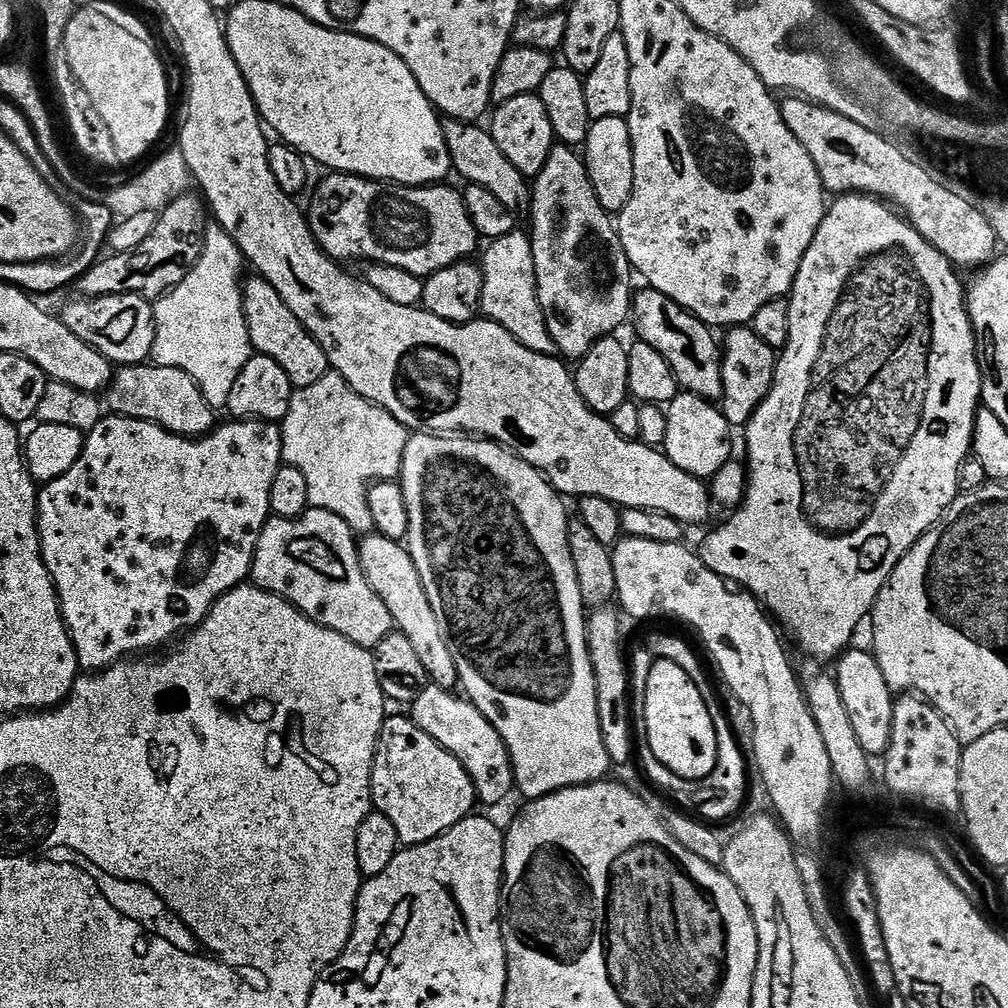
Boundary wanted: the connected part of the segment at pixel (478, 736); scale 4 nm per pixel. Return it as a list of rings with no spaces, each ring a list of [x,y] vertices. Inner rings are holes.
[[[430,686],[411,705],[410,719],[438,746],[442,746],[470,774],[476,787],[476,794],[481,805],[500,804],[511,792],[514,792],[516,775],[512,773],[512,759],[508,757],[506,746],[494,730],[494,726],[480,711],[472,705],[472,701],[463,695],[446,688]]]

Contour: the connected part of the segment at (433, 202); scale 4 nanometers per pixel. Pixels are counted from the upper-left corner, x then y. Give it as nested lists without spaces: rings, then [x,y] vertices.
[[[338,172],[328,174],[328,177],[321,182],[316,188],[316,193],[312,196],[308,208],[306,204],[306,215],[308,217],[308,225],[314,234],[316,241],[320,243],[320,249],[325,252],[330,259],[337,262],[348,262],[344,260],[364,260],[363,262],[371,262],[373,264],[385,264],[386,266],[398,266],[398,270],[406,270],[410,274],[421,278],[427,278],[438,270],[446,270],[451,264],[459,264],[467,261],[476,252],[476,240],[478,241],[478,233],[474,222],[470,218],[470,214],[466,210],[466,202],[464,201],[463,191],[455,192],[452,188],[447,188],[447,183],[430,184],[427,186],[413,186],[411,184],[393,184],[391,182],[381,182],[379,180],[367,180],[365,176],[350,176],[346,172]]]

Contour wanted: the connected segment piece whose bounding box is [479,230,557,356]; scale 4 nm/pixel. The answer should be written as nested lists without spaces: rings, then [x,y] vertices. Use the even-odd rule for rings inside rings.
[[[517,230],[491,241],[487,247],[484,260],[482,259],[484,285],[479,311],[487,319],[505,328],[531,352],[553,355],[557,351],[557,346],[547,328],[543,308],[538,302],[531,235],[527,231]]]

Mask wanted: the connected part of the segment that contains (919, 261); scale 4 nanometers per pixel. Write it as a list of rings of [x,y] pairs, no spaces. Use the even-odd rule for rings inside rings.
[[[844,194],[839,198],[833,199],[830,207],[825,211],[822,226],[818,226],[818,234],[814,234],[814,242],[810,242],[810,250],[806,250],[806,254],[802,258],[802,266],[798,266],[798,274],[796,281],[790,293],[788,305],[790,306],[790,338],[786,342],[786,346],[779,353],[776,362],[776,373],[774,374],[774,382],[772,389],[766,394],[766,398],[758,406],[758,410],[750,418],[750,422],[746,426],[748,432],[748,460],[746,459],[746,487],[744,489],[744,500],[740,507],[731,513],[732,516],[725,522],[721,528],[716,528],[698,547],[698,555],[700,561],[703,562],[710,570],[714,570],[714,574],[724,577],[725,581],[734,583],[741,589],[747,590],[751,595],[760,601],[761,605],[782,625],[783,631],[796,639],[796,644],[805,653],[805,657],[811,658],[817,662],[832,662],[837,659],[853,643],[852,635],[856,632],[856,627],[860,623],[869,619],[872,607],[876,604],[878,594],[886,586],[886,582],[890,578],[890,574],[898,566],[898,562],[904,555],[909,552],[915,544],[921,540],[931,528],[941,520],[946,514],[946,510],[960,495],[960,471],[962,470],[962,462],[969,459],[972,451],[972,435],[974,434],[974,422],[976,414],[982,407],[980,399],[980,391],[982,390],[982,382],[980,381],[980,361],[976,358],[976,335],[972,329],[972,323],[968,317],[968,305],[966,303],[966,288],[956,275],[957,269],[952,265],[944,255],[934,246],[930,246],[930,242],[926,242],[926,238],[922,238],[922,234],[918,234],[918,230],[908,223],[907,219],[891,203],[885,202],[875,196],[867,194]]]

